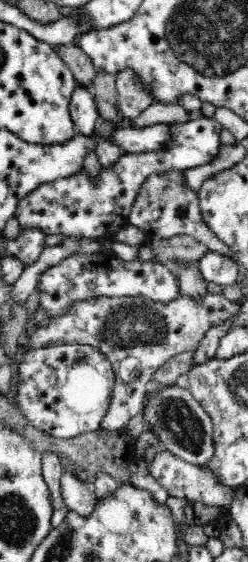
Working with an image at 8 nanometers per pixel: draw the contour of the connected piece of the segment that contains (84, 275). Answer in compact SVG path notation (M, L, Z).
M98 253L91 256L92 266L63 266L57 265L46 269L39 278L41 296L40 307L46 313L56 314L66 308L72 300L88 298L94 294L104 296L144 296L160 303L172 302L181 294L179 276L172 264L156 262L123 262L112 254Z

